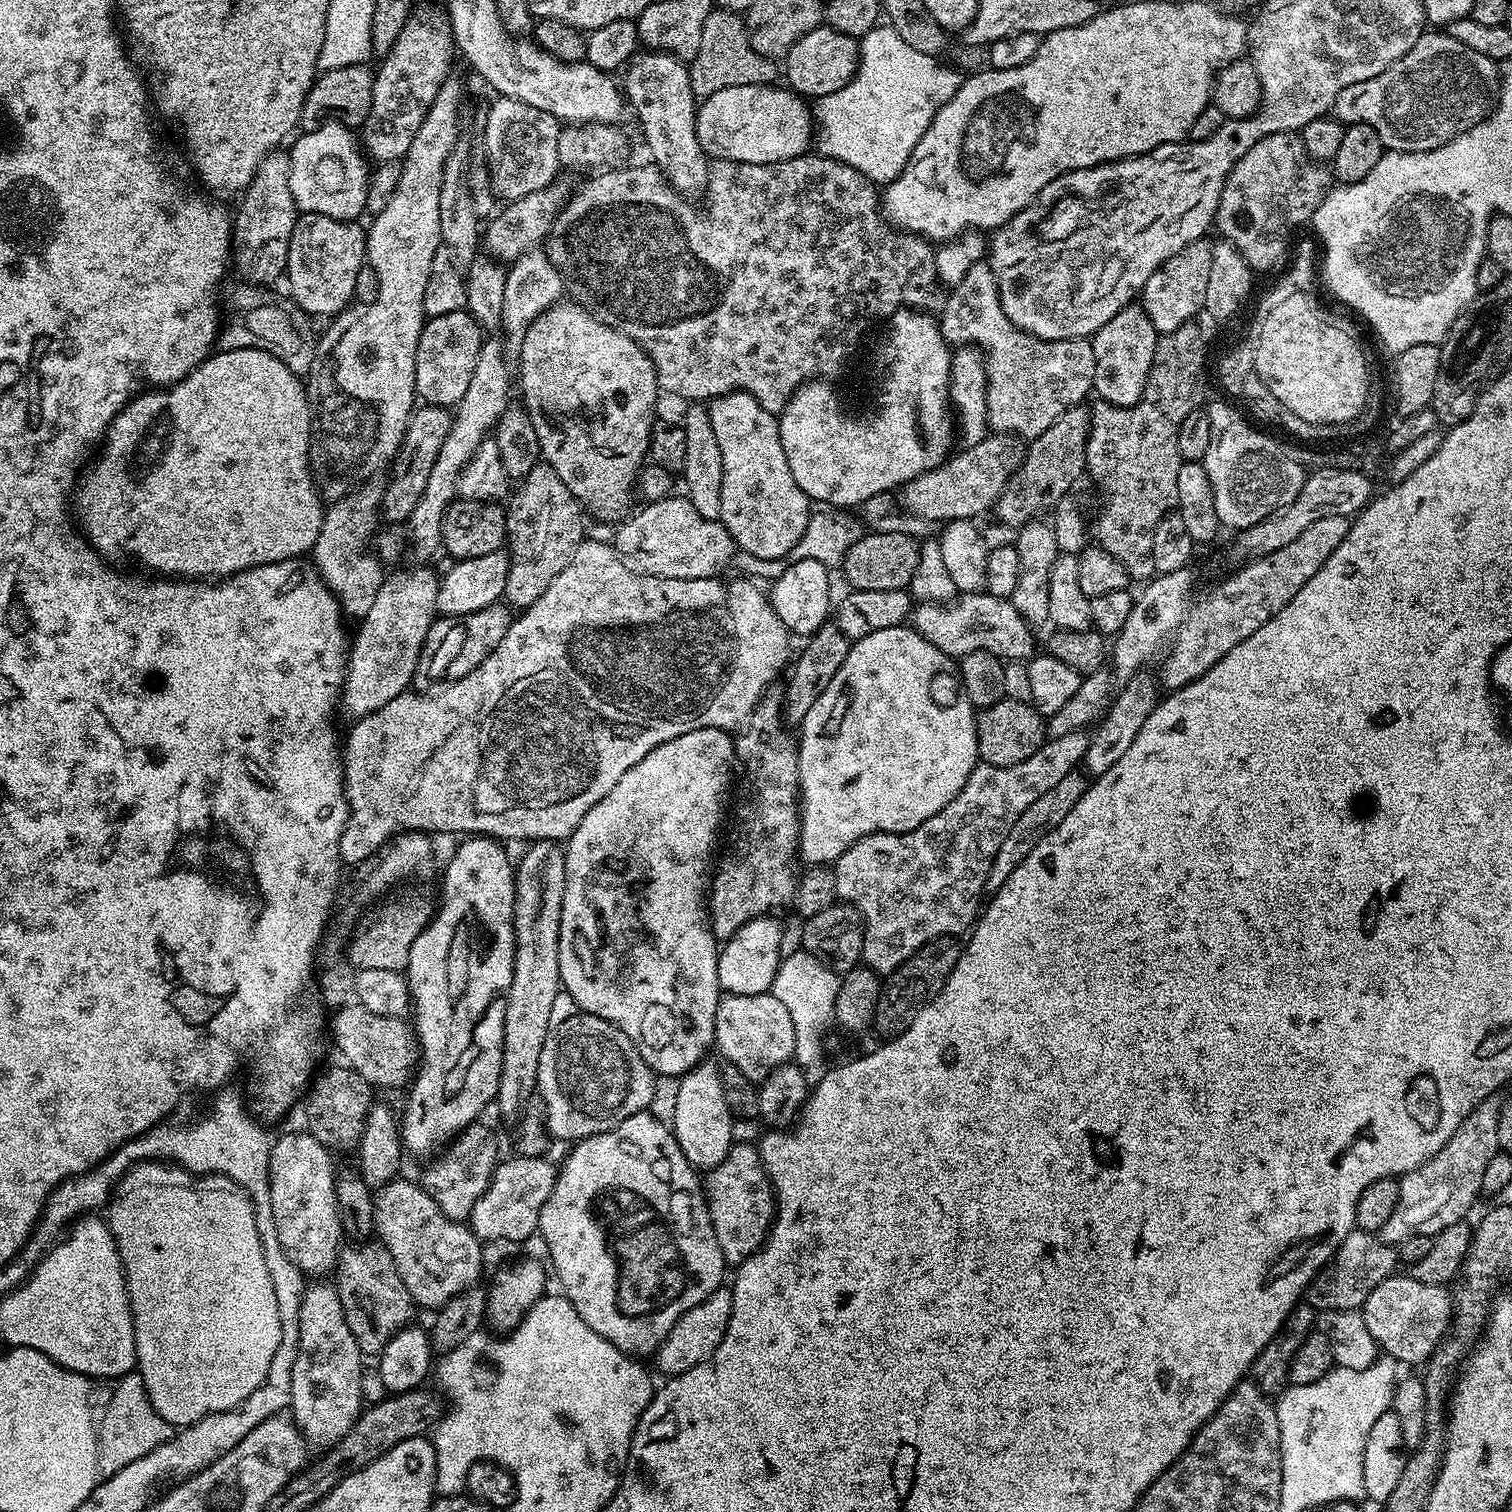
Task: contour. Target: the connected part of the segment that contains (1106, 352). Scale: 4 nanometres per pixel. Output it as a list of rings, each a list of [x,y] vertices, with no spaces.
[[[1133,302],[1127,308],[1118,310],[1106,326],[1091,336],[1094,350],[1094,378],[1092,387],[1099,399],[1119,408],[1134,406],[1142,398],[1146,378],[1154,363],[1154,350],[1158,333],[1139,303]]]

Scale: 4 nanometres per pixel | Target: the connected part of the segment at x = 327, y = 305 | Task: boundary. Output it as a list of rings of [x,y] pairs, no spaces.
[[[322,214],[297,215],[294,234],[290,234],[286,281],[292,291],[291,303],[309,317],[335,317],[353,303],[360,271],[366,268],[368,241],[363,227],[350,220],[335,220]]]

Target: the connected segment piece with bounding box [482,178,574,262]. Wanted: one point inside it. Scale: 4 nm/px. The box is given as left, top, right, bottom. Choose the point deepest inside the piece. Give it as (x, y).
(518, 227)

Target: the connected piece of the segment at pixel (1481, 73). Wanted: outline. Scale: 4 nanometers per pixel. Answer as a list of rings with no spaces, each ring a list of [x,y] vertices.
[[[1428,30],[1414,42],[1414,46],[1394,66],[1382,70],[1366,82],[1354,82],[1338,94],[1334,109],[1335,119],[1341,124],[1365,124],[1378,130],[1385,149],[1389,152],[1429,152],[1438,146],[1446,146],[1458,134],[1478,126],[1494,107],[1500,86],[1500,68],[1497,61],[1486,58],[1462,46],[1455,38],[1450,38],[1447,31]]]

